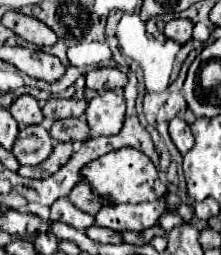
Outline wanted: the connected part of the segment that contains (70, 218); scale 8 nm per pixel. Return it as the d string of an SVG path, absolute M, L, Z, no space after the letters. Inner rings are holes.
M65 197L63 199L57 199L53 205L51 205L51 215L49 215L51 221L65 221L67 225L75 227L75 229L87 229L93 225L93 215L87 215L83 211L79 211L73 203L69 203Z

